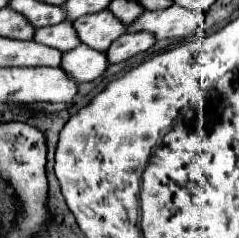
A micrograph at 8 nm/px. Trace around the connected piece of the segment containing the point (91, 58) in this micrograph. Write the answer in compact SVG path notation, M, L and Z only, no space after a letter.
M79 45L65 53L61 67L73 77L77 83L95 81L109 67L109 59L103 51L95 51L89 45Z

